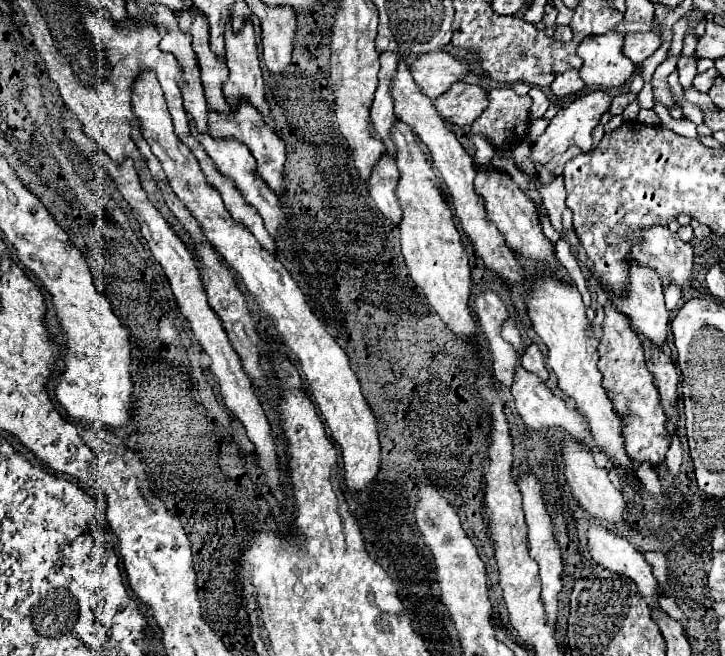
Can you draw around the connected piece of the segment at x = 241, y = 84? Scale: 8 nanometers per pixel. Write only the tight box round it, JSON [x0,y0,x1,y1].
[223,21,273,125]

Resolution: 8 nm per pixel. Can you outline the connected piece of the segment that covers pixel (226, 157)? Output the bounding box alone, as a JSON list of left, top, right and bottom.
[189,119,283,237]

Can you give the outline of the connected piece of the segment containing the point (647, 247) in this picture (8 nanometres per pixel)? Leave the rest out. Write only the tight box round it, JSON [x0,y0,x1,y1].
[631,225,693,285]

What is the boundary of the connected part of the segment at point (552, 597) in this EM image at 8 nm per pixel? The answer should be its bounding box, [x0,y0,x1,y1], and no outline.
[517,473,563,625]

